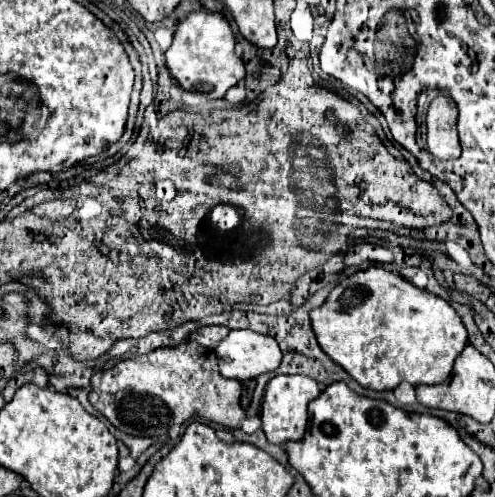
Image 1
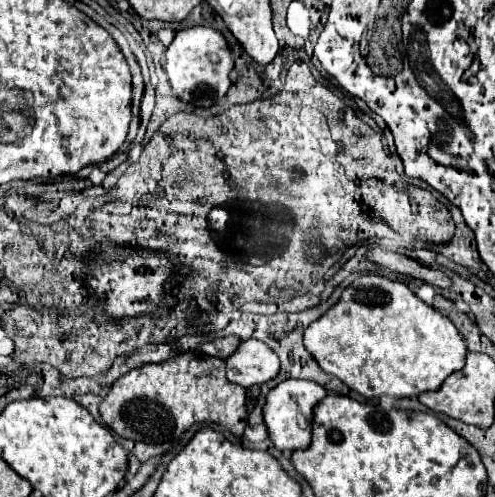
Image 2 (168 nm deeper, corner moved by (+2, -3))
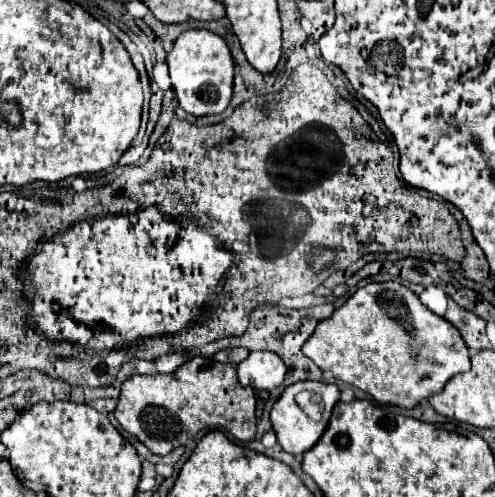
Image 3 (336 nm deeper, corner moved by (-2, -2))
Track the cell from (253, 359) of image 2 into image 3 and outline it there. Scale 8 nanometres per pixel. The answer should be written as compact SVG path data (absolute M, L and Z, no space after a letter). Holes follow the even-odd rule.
M251 352L247 360L243 360L237 366L239 384L251 386L257 390L273 390L283 384L287 366L283 366L283 360L277 354L271 352Z

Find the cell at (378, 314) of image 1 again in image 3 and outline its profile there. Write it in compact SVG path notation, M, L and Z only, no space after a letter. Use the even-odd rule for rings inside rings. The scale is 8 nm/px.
M373 282L359 288L345 300L341 308L319 322L315 332L305 342L303 354L311 358L323 372L331 372L335 378L357 386L359 390L371 394L379 404L393 404L399 408L415 408L431 394L443 390L449 378L471 368L469 350L455 326L433 314L409 288L399 282Z

